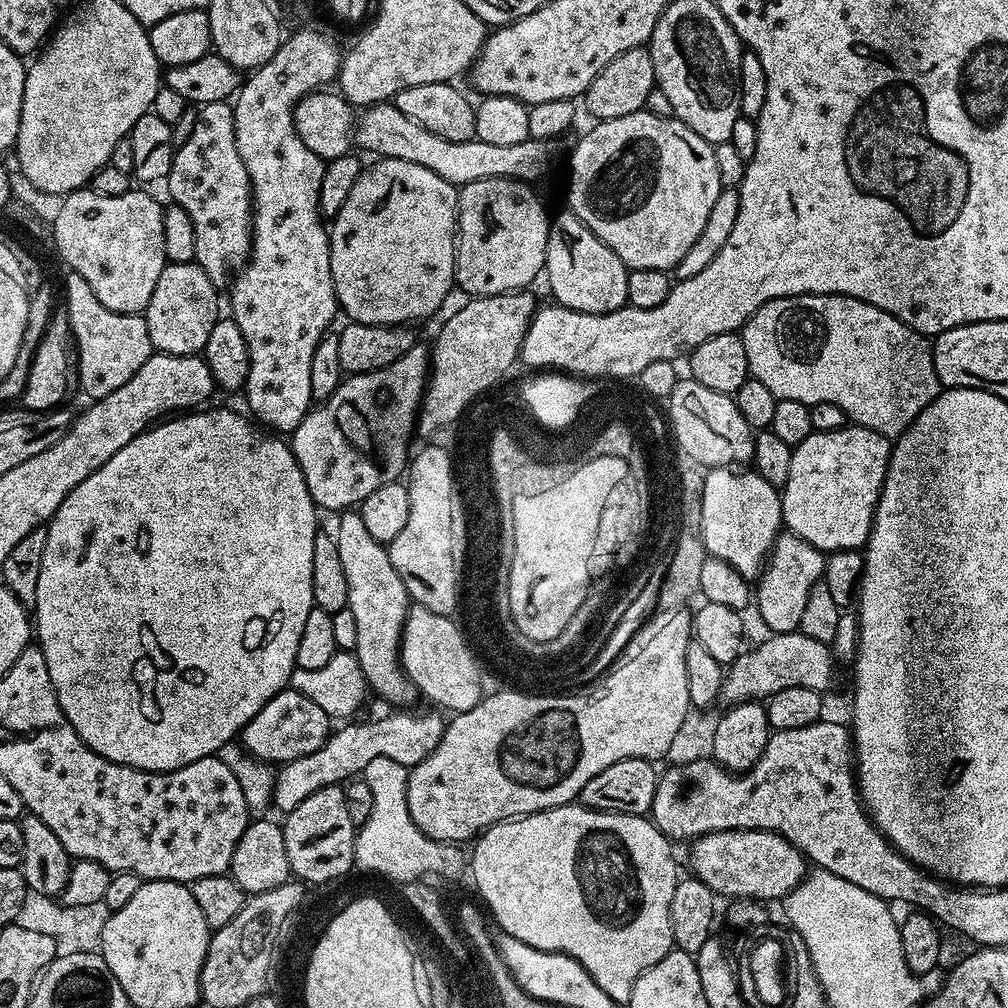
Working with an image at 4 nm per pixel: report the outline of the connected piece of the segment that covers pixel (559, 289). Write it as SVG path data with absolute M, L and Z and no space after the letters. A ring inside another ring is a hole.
M564 210L561 216L551 217L544 267L557 305L579 312L602 314L628 304L626 278L629 269L620 261L618 254L603 244L571 211Z

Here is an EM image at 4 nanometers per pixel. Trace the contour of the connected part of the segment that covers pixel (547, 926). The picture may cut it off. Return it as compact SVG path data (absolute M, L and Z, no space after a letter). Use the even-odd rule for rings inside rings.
M573 802L545 812L536 812L532 816L504 820L501 824L490 826L475 837L472 846L472 856L470 852L472 876L476 879L476 888L480 891L481 898L488 903L493 918L500 923L499 931L508 932L514 938L543 952L562 952L574 958L590 974L590 978L594 978L596 985L606 990L606 994L610 994L610 998L616 1005L627 1005L630 994L634 990L635 980L646 970L650 970L654 962L666 958L666 954L673 951L674 945L670 930L670 898L674 898L674 886L678 879L676 860L672 857L671 846L673 845L669 837L665 836L648 816L631 816L625 812L599 812L585 808L579 802Z

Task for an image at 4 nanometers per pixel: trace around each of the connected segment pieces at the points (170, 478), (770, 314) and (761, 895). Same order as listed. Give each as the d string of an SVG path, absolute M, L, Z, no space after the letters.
M211 408L192 410L187 414L165 419L141 432L130 442L126 442L126 446L122 446L122 450L118 450L118 454L114 454L110 458L110 462L106 462L98 470L94 470L94 474L90 474L90 478L78 482L78 486L74 486L74 490L70 490L70 494L61 502L58 510L46 525L48 537L46 538L46 554L42 554L42 574L38 574L38 594L34 609L34 636L42 654L46 654L46 670L50 670L50 682L54 686L58 706L62 706L62 714L66 714L70 726L74 726L78 738L82 738L82 742L86 742L86 746L90 746L90 750L94 750L94 754L98 754L110 762L125 764L143 772L173 772L190 762L198 762L198 758L215 756L219 753L222 745L233 743L247 729L250 718L254 718L258 714L258 710L262 710L266 706L266 702L270 702L278 693L289 687L292 670L296 667L298 641L302 638L302 625L306 623L306 614L310 614L310 610L314 606L312 603L312 567L314 566L314 542L318 531L318 525L316 525L318 509L312 503L310 490L306 486L306 478L302 478L302 470L294 458L291 447L285 441L284 444L280 441L283 439L261 430L247 415L244 415L245 417L239 416L238 413L231 412L228 408Z
M783 296L777 300L768 300L744 324L742 335L751 379L762 382L762 386L766 386L777 400L793 400L809 406L818 402L834 402L834 406L841 408L853 425L869 428L889 438L901 436L914 422L914 418L918 418L921 410L942 391L940 379L934 370L932 345L925 336L921 332L915 332L898 318L886 314L886 310L878 310L878 306L870 306L870 302L862 302L853 296Z
M754 828L707 832L691 841L690 848L695 879L706 882L720 898L732 896L733 901L780 902L802 883L806 875L804 856L776 832L761 832Z

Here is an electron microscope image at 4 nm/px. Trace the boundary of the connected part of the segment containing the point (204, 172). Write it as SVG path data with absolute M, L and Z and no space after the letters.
M210 102L197 107L194 130L191 131L190 138L177 147L166 181L168 192L172 195L171 203L186 210L186 214L190 214L190 222L194 222L195 263L200 265L200 269L208 275L210 282L218 290L227 289L234 273L245 267L254 239L250 223L254 211L252 183L246 174L242 154L238 154L232 110L233 105L228 102Z

